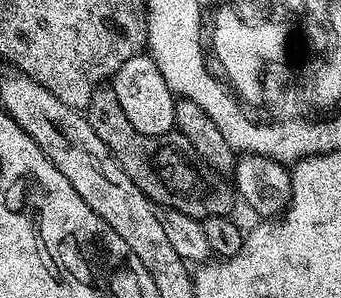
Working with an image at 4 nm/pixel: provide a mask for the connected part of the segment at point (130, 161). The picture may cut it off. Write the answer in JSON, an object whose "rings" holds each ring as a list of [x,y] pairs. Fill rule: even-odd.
{"rings":[[[103,85],[96,89],[96,93],[92,93],[92,99],[88,101],[88,105],[84,108],[84,114],[88,121],[89,125],[92,125],[92,130],[100,137],[100,140],[104,141],[104,145],[108,147],[108,149],[113,153],[116,161],[120,166],[123,167],[124,172],[127,173],[128,177],[132,179],[140,187],[140,189],[147,195],[147,197],[151,200],[151,202],[157,205],[159,208],[165,209],[171,207],[172,209],[176,209],[180,213],[188,213],[188,217],[192,217],[193,219],[203,220],[208,215],[230,215],[233,212],[234,201],[236,203],[236,191],[232,186],[231,180],[229,178],[223,177],[217,173],[210,173],[206,175],[202,175],[198,179],[198,191],[182,191],[185,187],[190,187],[194,183],[194,163],[196,164],[195,156],[192,154],[190,150],[190,143],[185,139],[182,135],[175,134],[173,137],[170,135],[159,135],[157,138],[153,135],[141,135],[136,129],[132,129],[132,121],[128,121],[128,117],[124,117],[124,109],[120,109],[120,101],[116,101],[116,93],[114,92],[113,86]],[[158,143],[162,147],[166,147],[162,151],[162,156],[159,157],[157,155],[158,151]]]}

